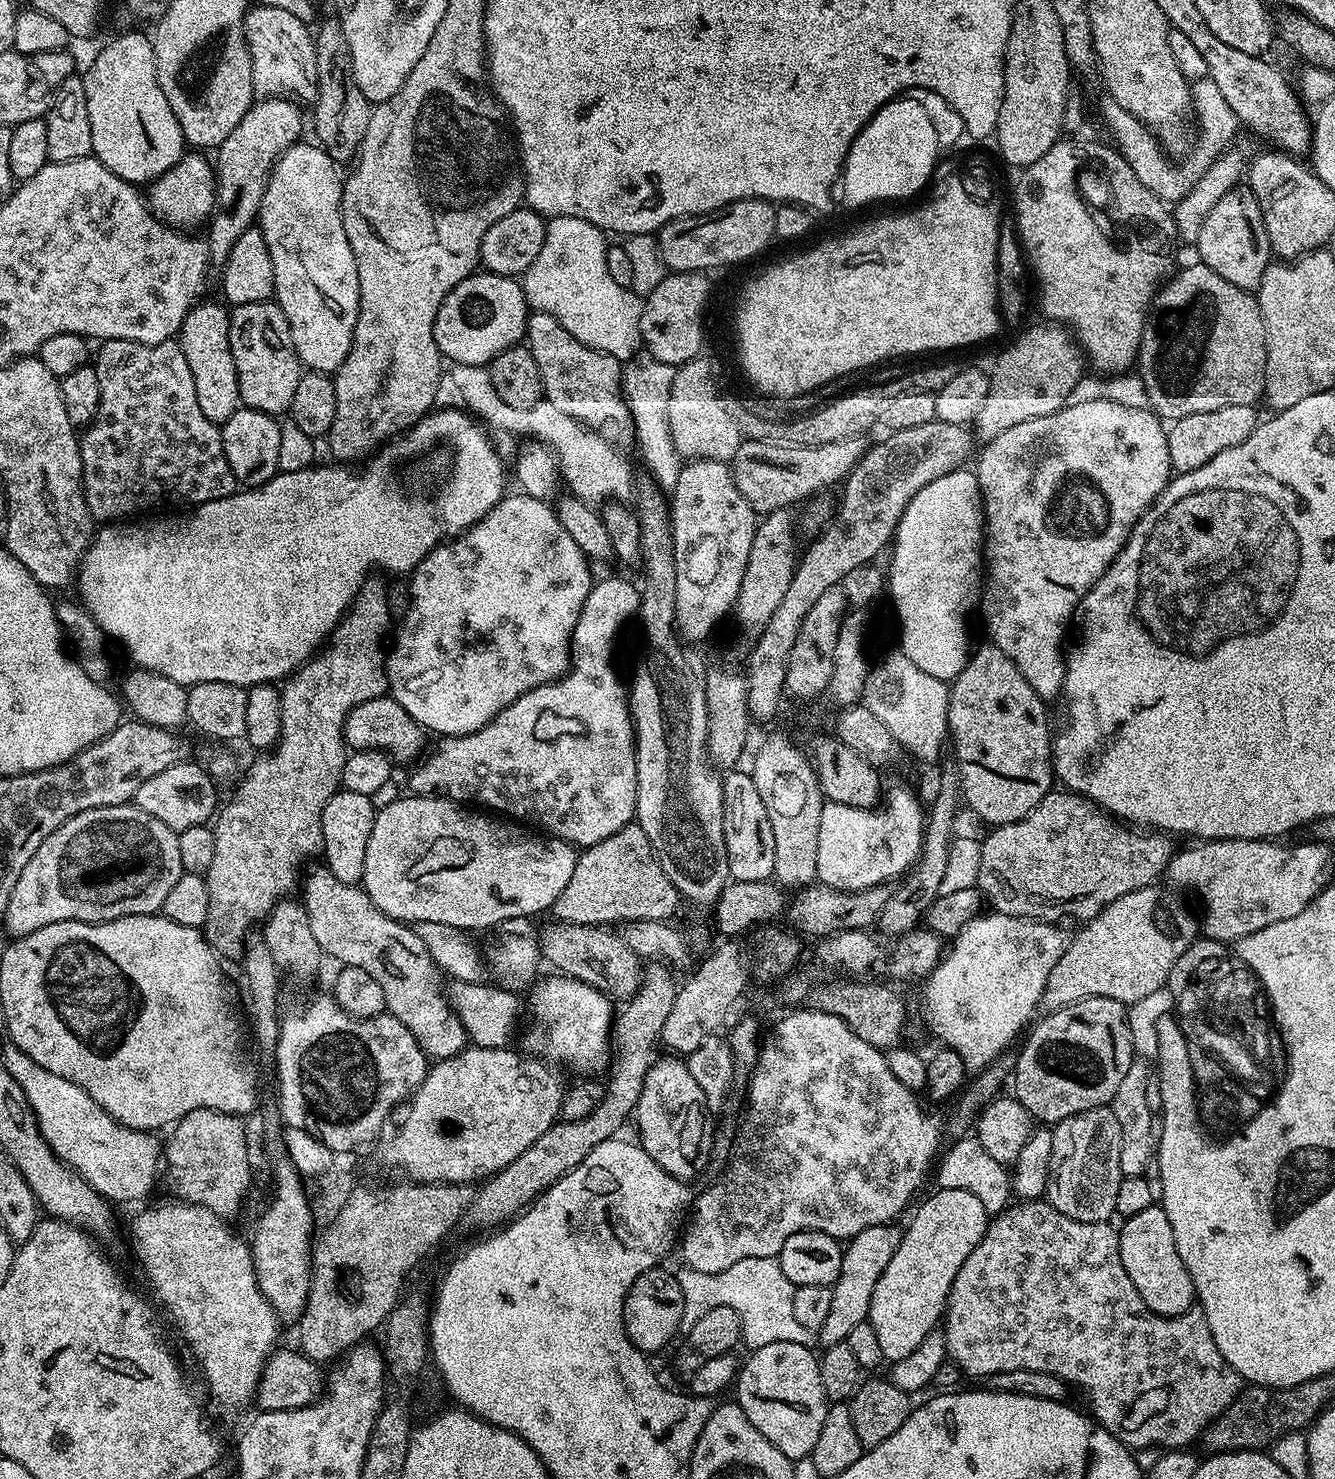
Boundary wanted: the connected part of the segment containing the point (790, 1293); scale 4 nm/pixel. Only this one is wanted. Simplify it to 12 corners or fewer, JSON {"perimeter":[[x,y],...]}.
{"perimeter":[[776,1258],[679,1273],[681,1329],[730,1306],[749,1349],[811,1345]]}

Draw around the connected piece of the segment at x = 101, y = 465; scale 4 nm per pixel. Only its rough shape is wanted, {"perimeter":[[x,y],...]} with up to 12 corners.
{"perimeter":[[175,339],[105,340],[96,522],[238,485]]}

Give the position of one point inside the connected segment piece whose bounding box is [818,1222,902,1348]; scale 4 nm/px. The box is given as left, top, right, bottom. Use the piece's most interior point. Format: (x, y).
(868, 1253)

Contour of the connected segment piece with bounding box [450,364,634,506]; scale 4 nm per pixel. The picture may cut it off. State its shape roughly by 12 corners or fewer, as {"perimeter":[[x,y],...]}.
{"perimeter":[[452,364],[463,407],[496,432],[547,444],[567,491],[633,495],[611,440],[550,406],[508,408],[479,364]]}

